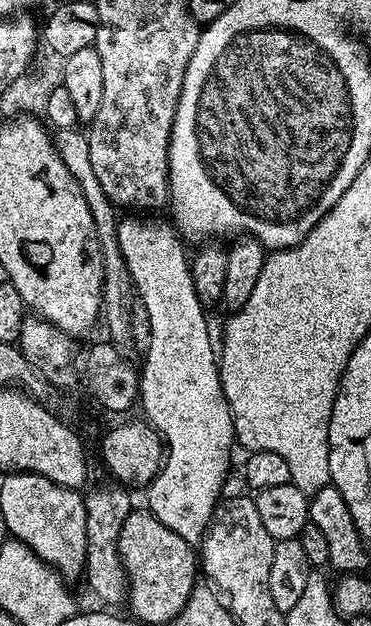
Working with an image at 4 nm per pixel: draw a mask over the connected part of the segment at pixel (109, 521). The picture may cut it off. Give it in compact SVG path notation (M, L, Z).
M126 487L95 488L91 493L83 496L85 502L85 566L83 576L91 587L91 592L100 600L100 605L122 605L127 599L127 571L123 569L121 554L119 553L119 539L121 526L125 526L125 518L133 510L131 496Z

